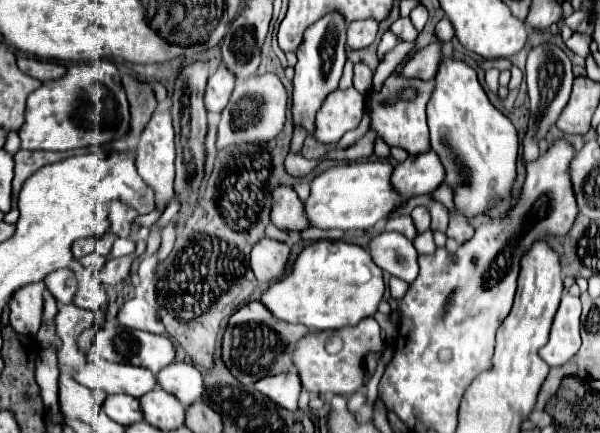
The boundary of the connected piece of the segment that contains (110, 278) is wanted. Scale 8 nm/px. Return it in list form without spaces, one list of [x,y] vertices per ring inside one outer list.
[[[135,253],[127,255],[127,257],[119,257],[119,259],[109,259],[105,269],[101,273],[97,273],[97,281],[119,289],[121,281],[129,275],[129,269],[131,269],[133,261],[135,261]]]

